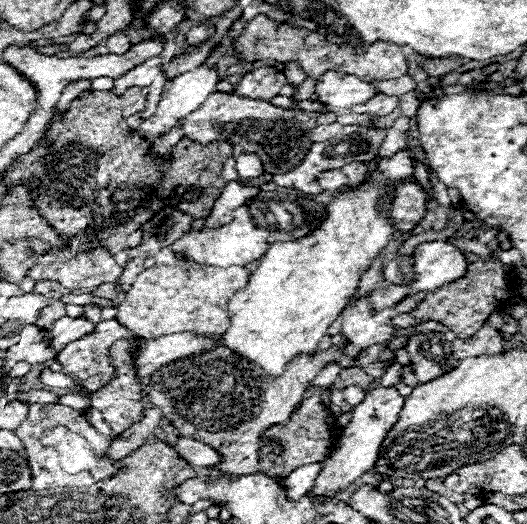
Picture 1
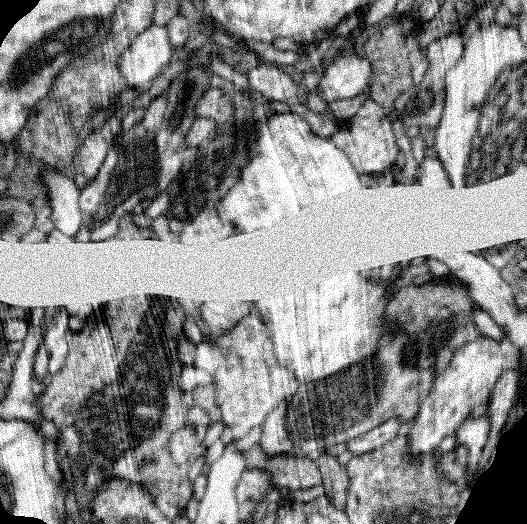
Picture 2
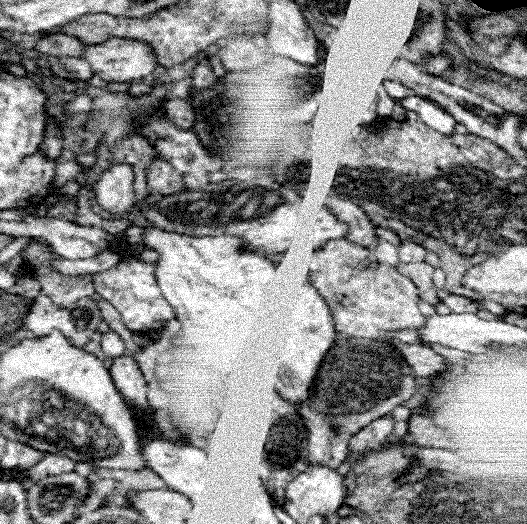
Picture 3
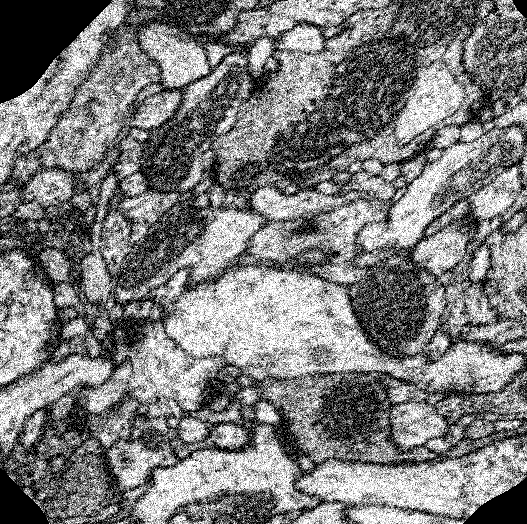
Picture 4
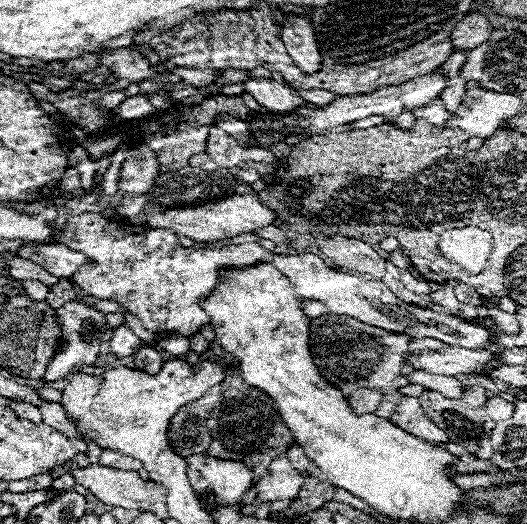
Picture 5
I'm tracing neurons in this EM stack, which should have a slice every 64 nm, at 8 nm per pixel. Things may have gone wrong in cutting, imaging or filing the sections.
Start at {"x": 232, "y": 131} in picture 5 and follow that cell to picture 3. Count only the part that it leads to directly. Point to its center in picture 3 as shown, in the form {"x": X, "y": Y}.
{"x": 180, "y": 112}

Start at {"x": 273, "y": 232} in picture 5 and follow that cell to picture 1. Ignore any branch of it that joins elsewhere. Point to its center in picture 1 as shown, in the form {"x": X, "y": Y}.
{"x": 160, "y": 301}

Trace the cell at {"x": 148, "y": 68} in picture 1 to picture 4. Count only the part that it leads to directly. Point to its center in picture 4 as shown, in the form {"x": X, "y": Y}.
{"x": 306, "y": 39}

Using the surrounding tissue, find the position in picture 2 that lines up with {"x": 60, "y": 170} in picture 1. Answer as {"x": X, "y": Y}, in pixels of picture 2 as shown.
{"x": 101, "y": 430}

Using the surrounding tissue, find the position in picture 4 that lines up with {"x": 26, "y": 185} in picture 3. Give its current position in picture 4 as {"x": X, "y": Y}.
{"x": 40, "y": 338}

